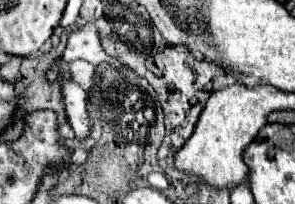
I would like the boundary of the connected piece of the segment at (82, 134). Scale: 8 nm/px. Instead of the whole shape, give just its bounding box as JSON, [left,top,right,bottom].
[62,79,92,141]

